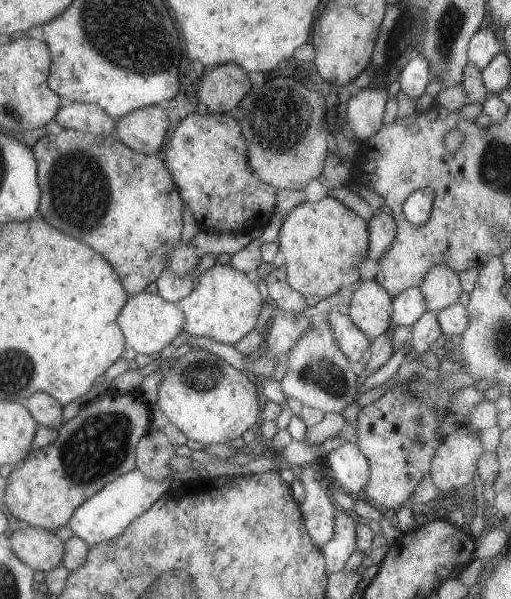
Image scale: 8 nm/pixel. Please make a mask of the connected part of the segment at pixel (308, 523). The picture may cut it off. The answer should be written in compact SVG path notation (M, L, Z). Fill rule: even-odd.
M309 463L294 467L297 478L304 489L304 499L298 509L313 546L321 548L334 531L334 514L336 513L332 498L325 489L314 479L314 470Z

